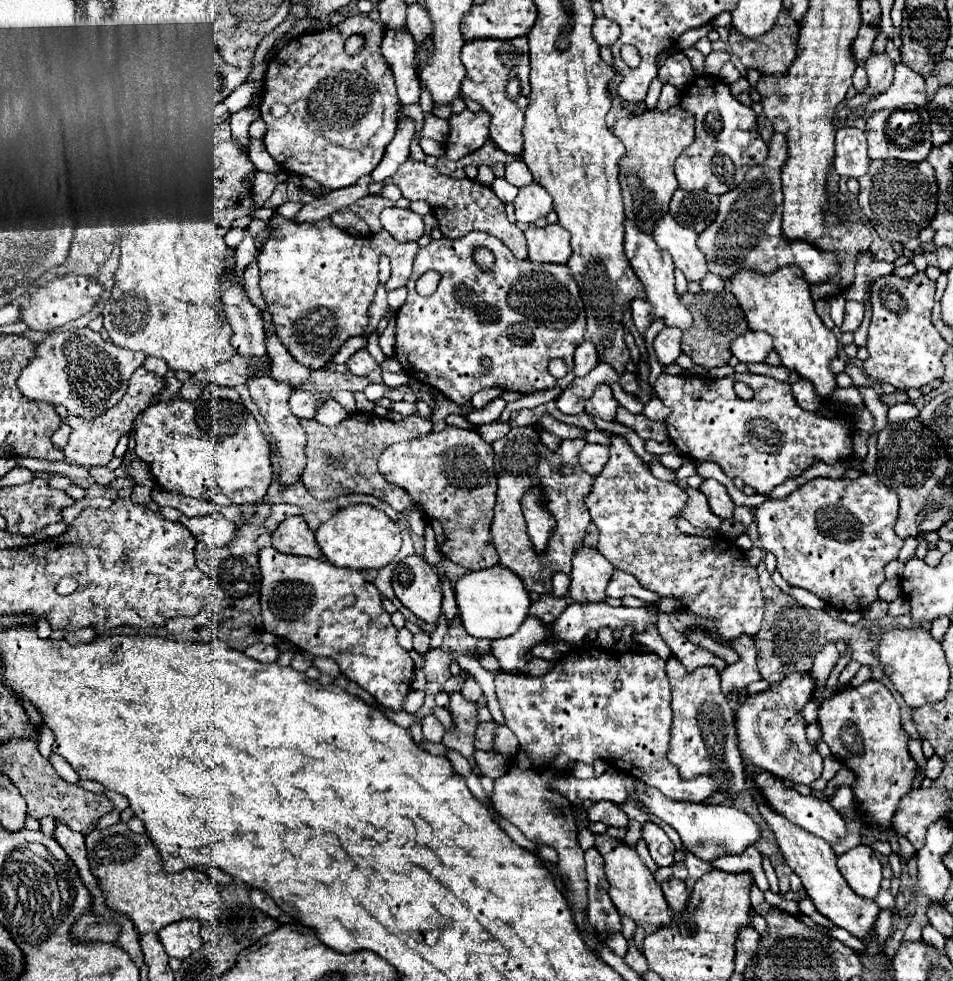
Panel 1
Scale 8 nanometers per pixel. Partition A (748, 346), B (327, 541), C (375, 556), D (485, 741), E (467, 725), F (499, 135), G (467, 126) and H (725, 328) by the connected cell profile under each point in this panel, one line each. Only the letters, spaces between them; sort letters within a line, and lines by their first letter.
A
B C
D
E
F
G
H

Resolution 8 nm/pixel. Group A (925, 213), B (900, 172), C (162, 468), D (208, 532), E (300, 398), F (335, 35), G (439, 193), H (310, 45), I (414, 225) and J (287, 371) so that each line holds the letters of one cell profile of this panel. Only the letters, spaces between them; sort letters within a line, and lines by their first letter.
A B
C
D
E
F H
G
I
J

